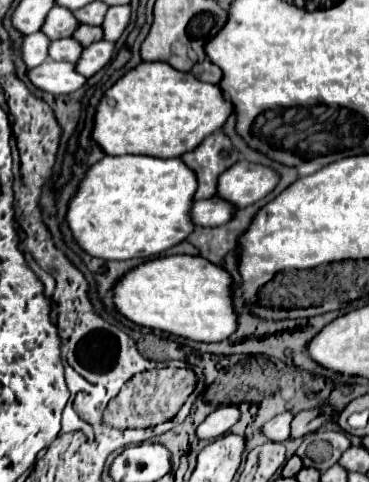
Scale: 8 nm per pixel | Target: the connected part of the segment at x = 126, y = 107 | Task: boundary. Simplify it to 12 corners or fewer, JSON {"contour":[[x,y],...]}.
{"contour":[[138,63],[104,91],[106,155],[180,157],[218,131],[220,87]]}

